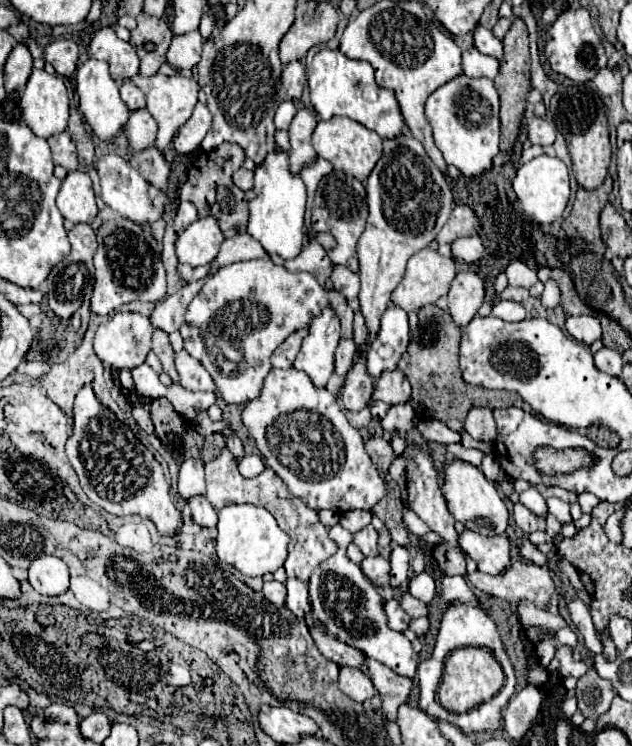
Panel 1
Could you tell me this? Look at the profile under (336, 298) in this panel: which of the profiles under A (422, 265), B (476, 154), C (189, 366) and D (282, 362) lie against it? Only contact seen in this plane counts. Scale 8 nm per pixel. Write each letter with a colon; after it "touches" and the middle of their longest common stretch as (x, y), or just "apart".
A: apart
B: apart
C: touches (203, 366)
D: touches (282, 342)

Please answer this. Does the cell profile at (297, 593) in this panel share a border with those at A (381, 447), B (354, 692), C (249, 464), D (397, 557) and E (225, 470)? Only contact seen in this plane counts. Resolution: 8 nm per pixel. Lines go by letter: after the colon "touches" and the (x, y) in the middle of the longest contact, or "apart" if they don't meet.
A: apart
B: apart
C: apart
D: apart
E: touches (298, 579)

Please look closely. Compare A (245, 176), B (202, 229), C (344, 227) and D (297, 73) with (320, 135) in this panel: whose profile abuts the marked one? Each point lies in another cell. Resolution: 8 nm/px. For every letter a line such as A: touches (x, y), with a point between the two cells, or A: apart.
A: apart
B: apart
C: touches (349, 175)
D: apart

